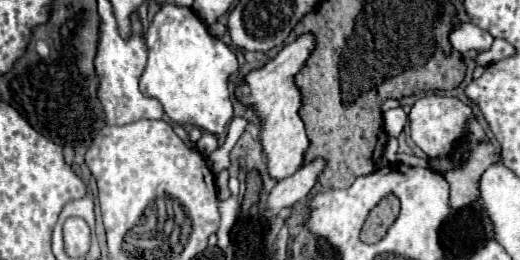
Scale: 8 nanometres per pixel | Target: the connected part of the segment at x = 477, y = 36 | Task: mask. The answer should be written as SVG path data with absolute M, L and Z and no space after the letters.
M456 22L450 30L450 44L460 54L466 54L468 50L488 50L492 40L494 38L488 32L484 32L472 22Z

